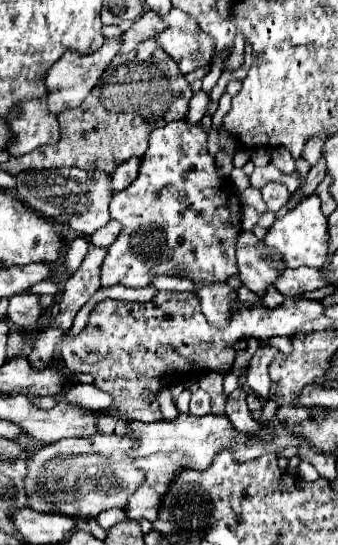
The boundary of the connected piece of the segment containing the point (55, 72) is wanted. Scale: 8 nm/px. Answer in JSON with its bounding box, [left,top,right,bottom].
[44,40,120,114]

